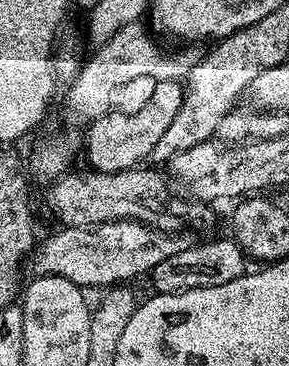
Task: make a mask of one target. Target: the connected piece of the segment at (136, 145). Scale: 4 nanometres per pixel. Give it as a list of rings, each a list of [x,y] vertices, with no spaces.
[[[157,80],[151,88],[148,101],[137,112],[108,110],[87,125],[88,137],[84,140],[84,156],[88,159],[87,167],[91,171],[121,172],[143,165],[151,157],[154,146],[158,146],[158,138],[166,134],[170,122],[174,122],[182,106],[185,85],[178,80]]]

